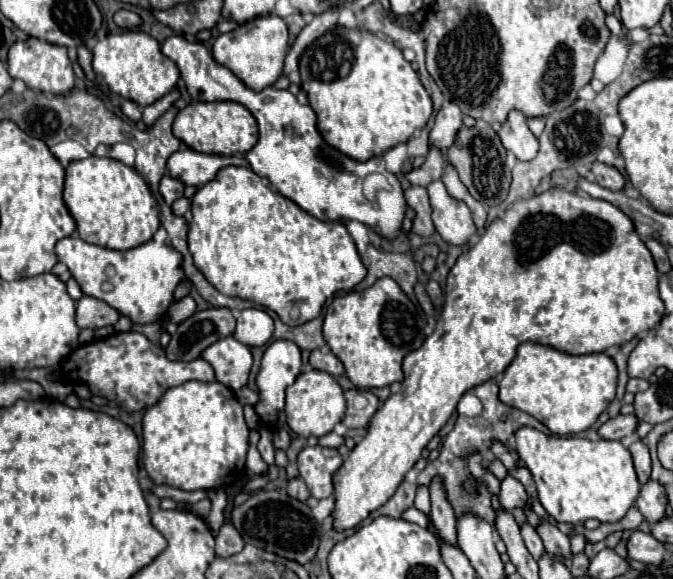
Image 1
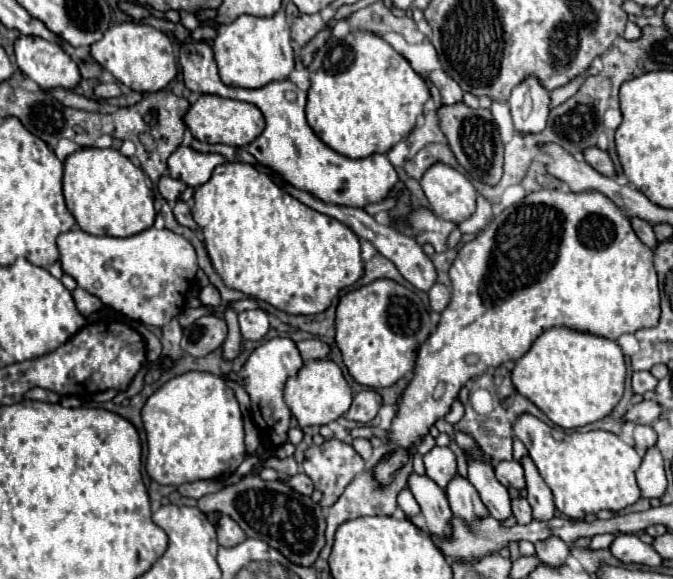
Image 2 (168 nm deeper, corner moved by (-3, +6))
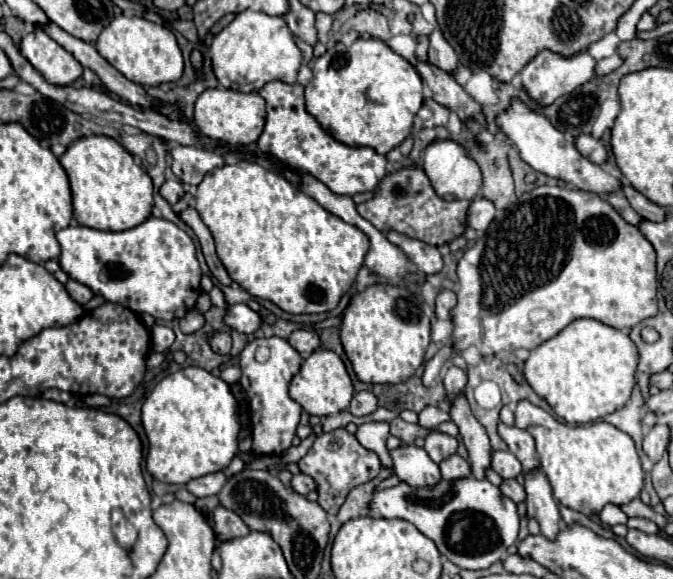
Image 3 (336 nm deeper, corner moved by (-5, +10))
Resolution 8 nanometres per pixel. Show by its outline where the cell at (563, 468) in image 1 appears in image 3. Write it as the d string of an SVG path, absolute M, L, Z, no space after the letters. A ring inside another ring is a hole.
M528 400L518 402L516 426L532 434L542 470L552 486L554 498L562 506L592 516L598 514L606 504L626 504L640 496L644 472L634 448L634 440L616 426L608 422L596 422L592 426L568 426Z

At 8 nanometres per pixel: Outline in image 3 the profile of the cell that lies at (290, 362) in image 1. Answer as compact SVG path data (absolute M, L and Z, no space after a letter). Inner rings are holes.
M278 336L256 338L248 342L246 348L242 350L240 386L246 392L250 410L252 410L252 426L254 426L252 450L254 452L282 456L292 446L292 438L296 434L302 408L288 396L288 384L292 376L300 370L300 364L302 364L302 356L298 354L298 350L294 350L288 340Z

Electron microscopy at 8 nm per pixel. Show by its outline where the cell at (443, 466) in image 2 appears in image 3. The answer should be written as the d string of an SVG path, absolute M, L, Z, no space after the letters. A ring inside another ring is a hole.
M430 432L426 436L426 444L424 444L424 450L428 452L428 456L440 464L444 458L450 458L458 448L458 442L456 438L452 436L446 436L446 434L440 434L440 432Z

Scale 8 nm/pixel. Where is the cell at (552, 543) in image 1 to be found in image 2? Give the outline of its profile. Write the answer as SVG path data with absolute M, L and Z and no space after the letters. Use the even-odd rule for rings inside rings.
M522 456L520 460L522 468L524 468L524 478L526 478L526 498L532 506L534 518L536 520L552 520L556 506L552 502L552 492L546 486L546 482L542 480L538 468L534 466L530 456Z

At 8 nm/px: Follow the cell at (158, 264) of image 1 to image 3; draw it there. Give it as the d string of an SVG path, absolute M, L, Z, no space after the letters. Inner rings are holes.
M148 218L146 222L124 230L124 232L100 232L94 228L72 224L56 234L62 254L60 254L60 268L76 282L94 290L94 294L106 298L108 302L120 304L134 312L146 312L156 320L174 320L182 318L188 310L194 308L198 294L200 294L200 264L196 258L194 240L180 230L176 224L164 218Z

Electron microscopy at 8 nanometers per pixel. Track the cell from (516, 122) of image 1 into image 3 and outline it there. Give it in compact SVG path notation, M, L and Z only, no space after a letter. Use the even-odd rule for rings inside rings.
M544 50L532 62L528 62L524 66L524 70L520 72L520 76L522 76L522 88L540 106L550 106L556 98L560 98L564 94L570 94L574 88L578 88L584 82L588 82L594 76L594 64L596 64L596 60L588 52L580 52L576 56L562 58L560 54Z

